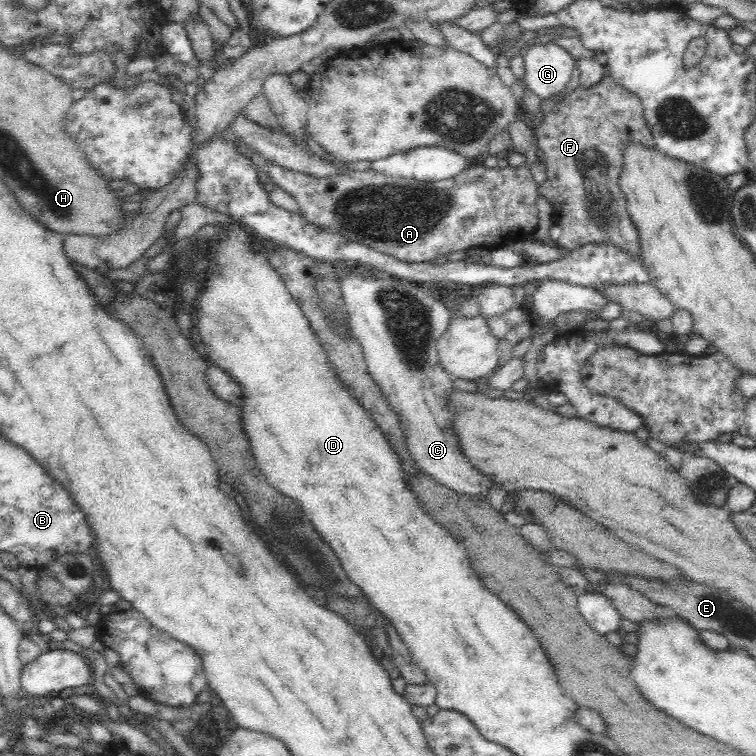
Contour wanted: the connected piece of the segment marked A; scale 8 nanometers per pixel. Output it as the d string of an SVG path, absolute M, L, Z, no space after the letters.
M235 136L234 143L237 144L243 156L251 158L258 171L267 173L272 182L294 196L308 222L330 228L330 231L338 231L348 240L364 244L398 260L419 263L432 261L442 254L448 256L458 250L474 247L485 247L491 250L509 246L515 241L524 242L531 238L538 228L539 185L525 165L519 168L486 168L481 161L471 162L466 169L452 178L430 182L388 176L372 169L346 171L322 178L264 161L262 155L248 149L248 145L244 145Z

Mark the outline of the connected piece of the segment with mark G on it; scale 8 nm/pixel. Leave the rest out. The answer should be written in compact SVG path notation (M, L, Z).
M550 41L529 48L524 58L524 81L541 100L563 93L576 62L569 52Z

